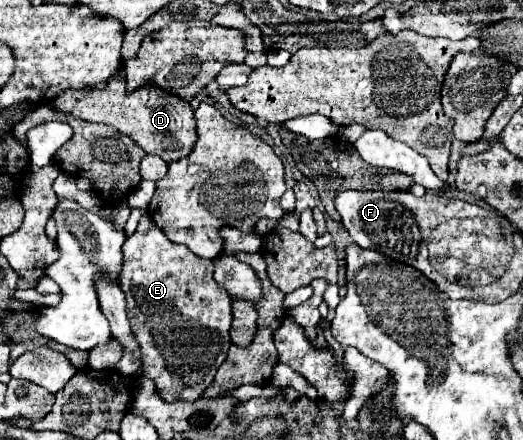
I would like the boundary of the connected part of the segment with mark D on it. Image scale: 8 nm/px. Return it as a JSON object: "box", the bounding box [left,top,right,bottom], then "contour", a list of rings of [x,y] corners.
{"box":[51,71,197,163],"contour":[[[119,71],[119,77],[111,77],[111,85],[103,89],[103,93],[95,89],[63,91],[53,99],[51,107],[63,113],[75,115],[83,121],[113,125],[121,133],[129,135],[135,143],[139,143],[139,147],[145,153],[159,155],[165,163],[173,163],[187,157],[187,153],[191,153],[197,143],[197,127],[195,127],[193,109],[189,103],[179,101],[177,97],[171,97],[169,93],[163,93],[153,85],[143,87],[135,93],[127,93],[123,71]]]}

